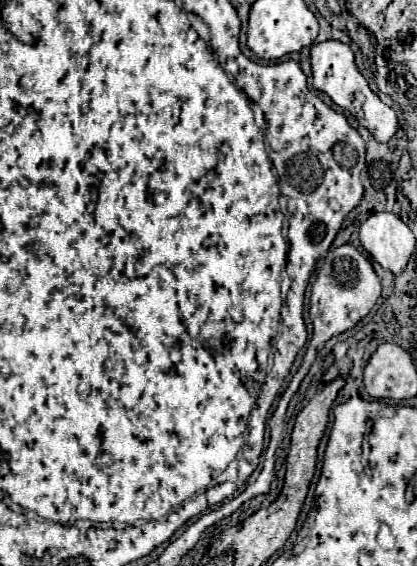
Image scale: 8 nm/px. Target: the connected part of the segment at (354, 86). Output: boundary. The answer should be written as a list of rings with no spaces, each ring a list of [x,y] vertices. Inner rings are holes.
[[[327,40],[311,46],[311,66],[313,66],[313,86],[325,92],[337,106],[349,110],[379,142],[387,142],[397,132],[397,116],[391,106],[379,100],[377,94],[371,92],[367,80],[355,66],[355,54],[349,44],[339,40]]]

